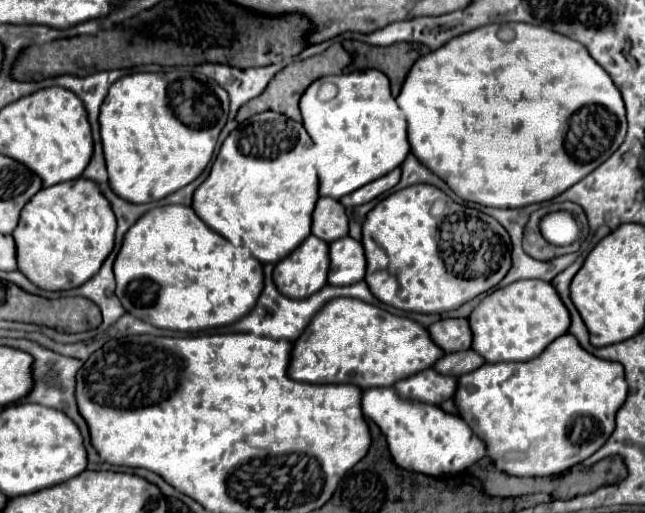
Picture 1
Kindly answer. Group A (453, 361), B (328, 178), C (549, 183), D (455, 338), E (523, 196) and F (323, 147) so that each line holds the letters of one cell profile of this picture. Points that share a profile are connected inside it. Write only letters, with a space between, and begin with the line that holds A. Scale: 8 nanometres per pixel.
A
B F
C E
D

